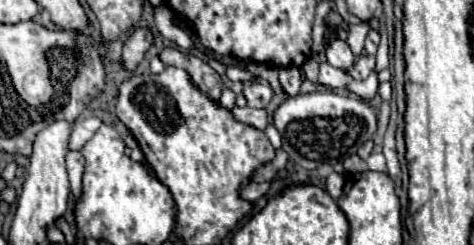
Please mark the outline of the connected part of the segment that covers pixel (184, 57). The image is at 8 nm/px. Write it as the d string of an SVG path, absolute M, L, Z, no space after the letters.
M164 48L160 52L160 60L166 66L176 66L176 68L186 70L188 76L192 78L194 86L200 92L204 92L208 98L212 98L212 100L218 100L220 98L222 78L206 62L202 62L194 54L182 52L182 50L176 50L176 48Z

